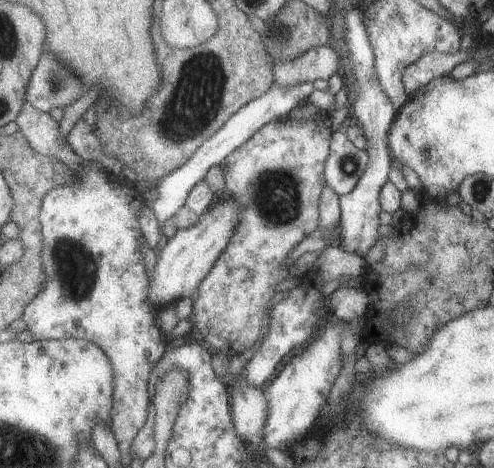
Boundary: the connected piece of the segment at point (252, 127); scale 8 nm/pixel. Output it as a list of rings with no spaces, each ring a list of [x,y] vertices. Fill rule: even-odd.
[[[305,82],[294,88],[284,88],[275,83],[267,93],[247,102],[208,142],[205,142],[196,151],[195,155],[185,165],[180,166],[173,173],[161,179],[162,183],[157,187],[158,198],[152,205],[161,224],[167,219],[171,219],[186,205],[191,190],[201,180],[206,179],[211,167],[221,165],[231,153],[247,143],[251,136],[255,135],[266,123],[280,118],[301,102],[305,102],[307,96],[313,90],[314,87],[311,82]]]

